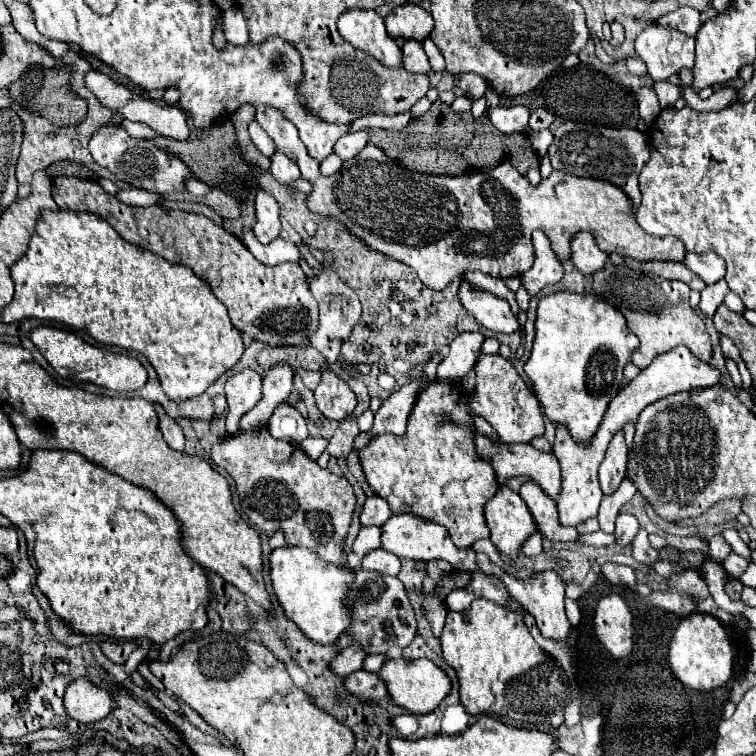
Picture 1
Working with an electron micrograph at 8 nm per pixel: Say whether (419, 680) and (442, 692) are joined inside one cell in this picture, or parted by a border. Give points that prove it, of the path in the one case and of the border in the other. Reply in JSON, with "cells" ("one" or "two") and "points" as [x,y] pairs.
{"cells":"one","points":[[432,680]]}

